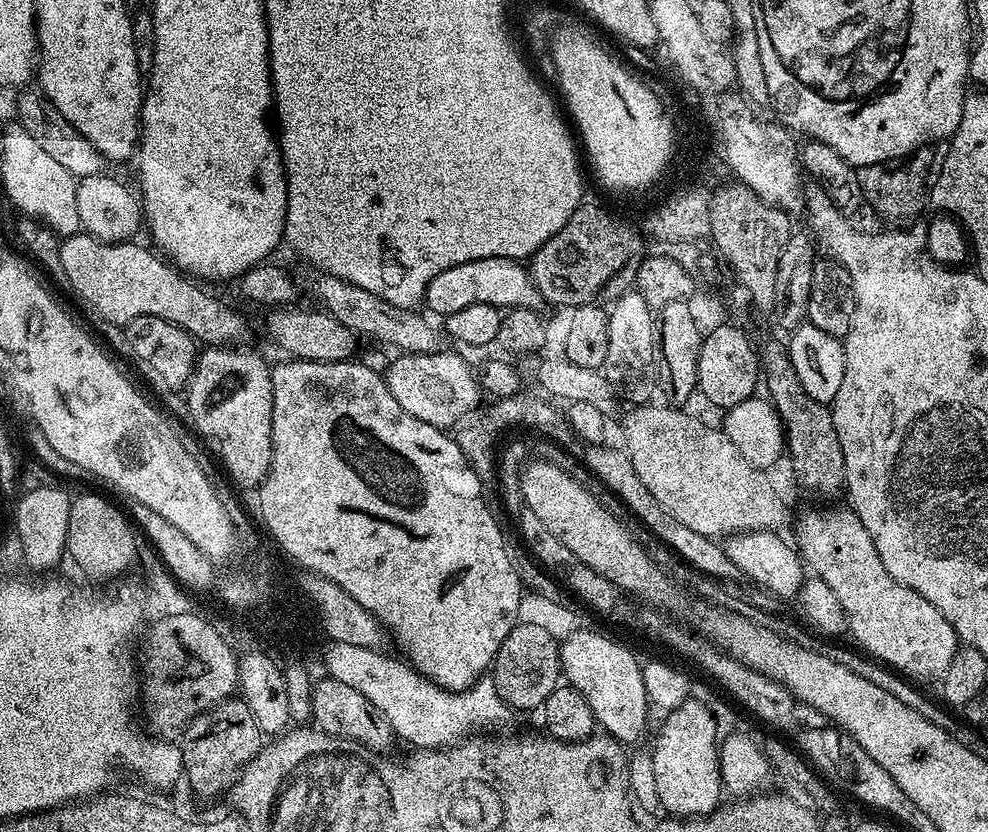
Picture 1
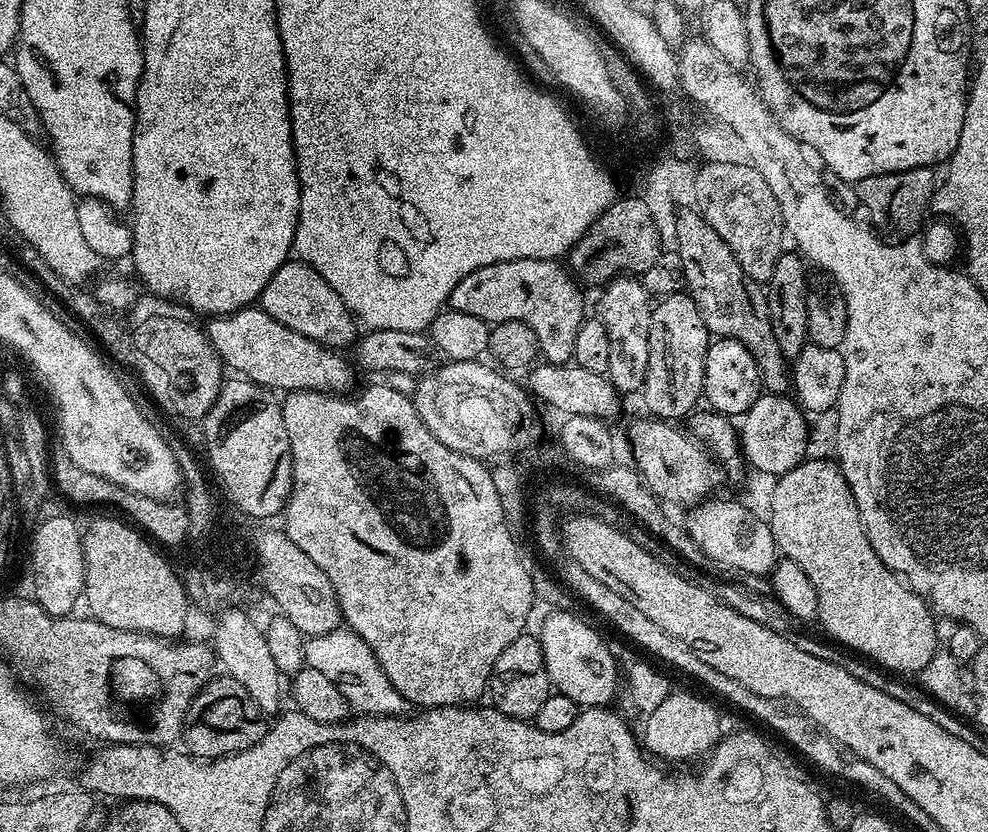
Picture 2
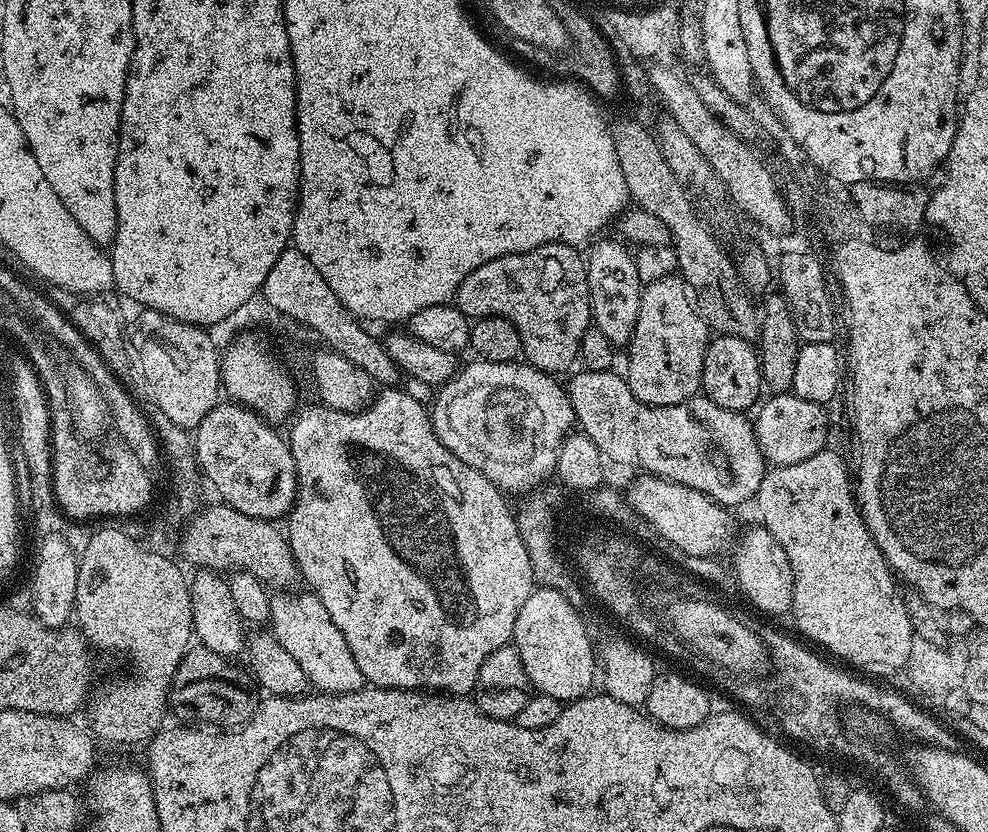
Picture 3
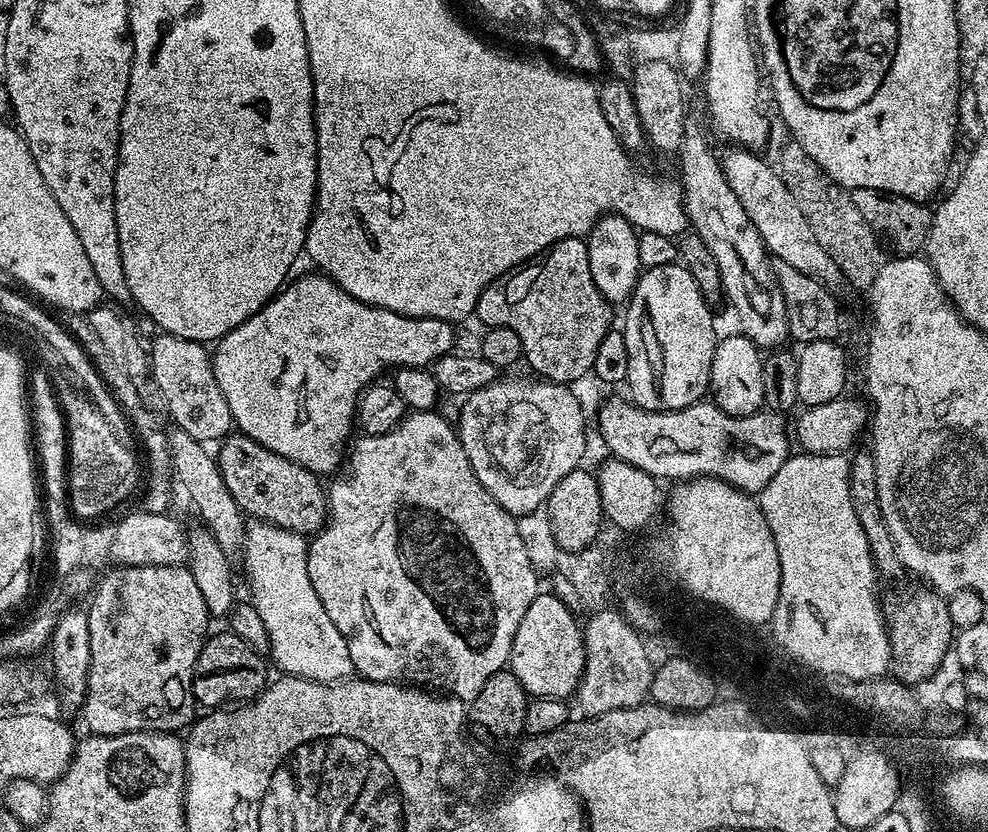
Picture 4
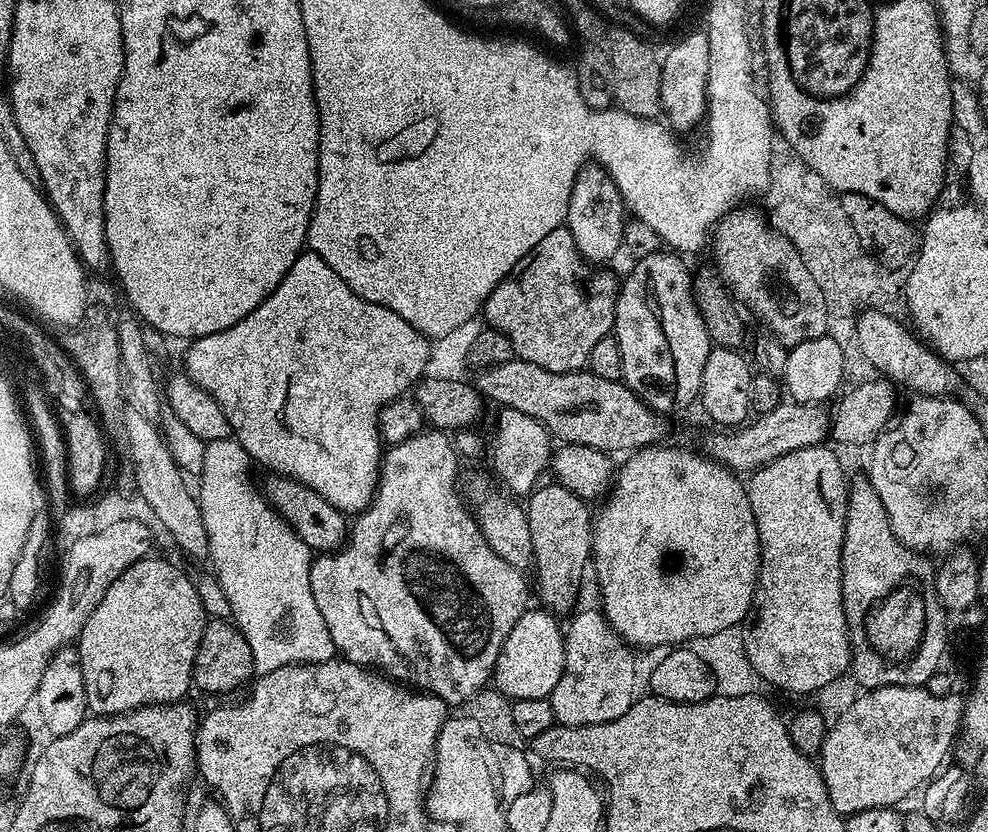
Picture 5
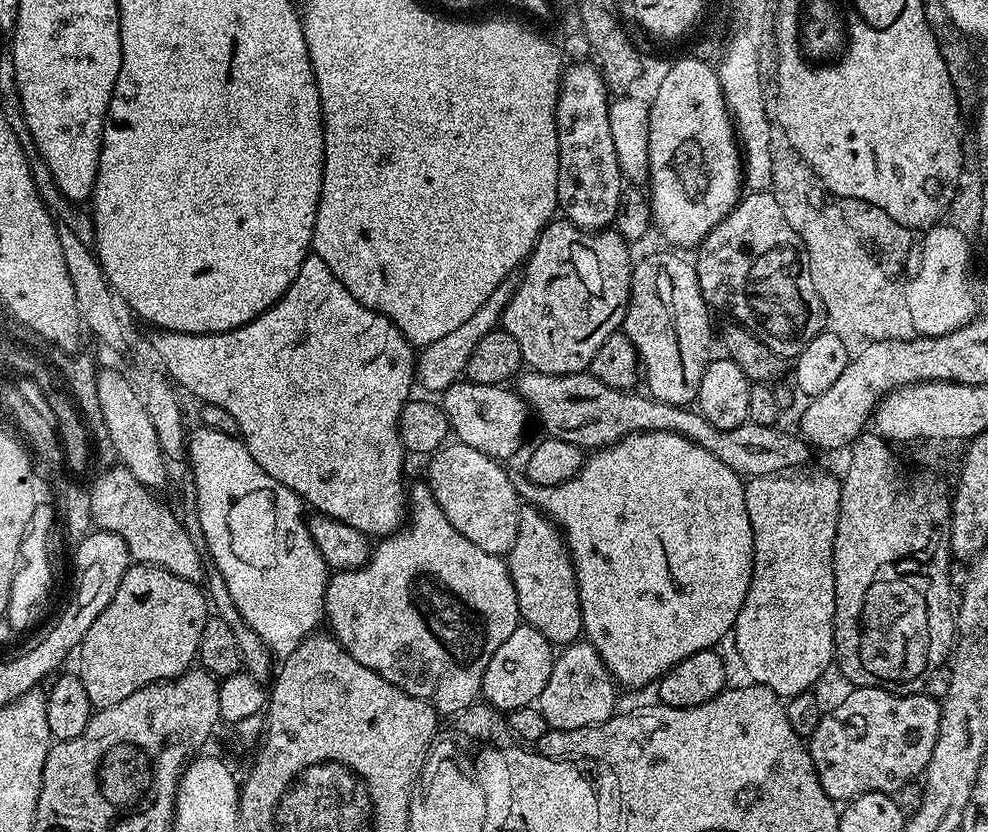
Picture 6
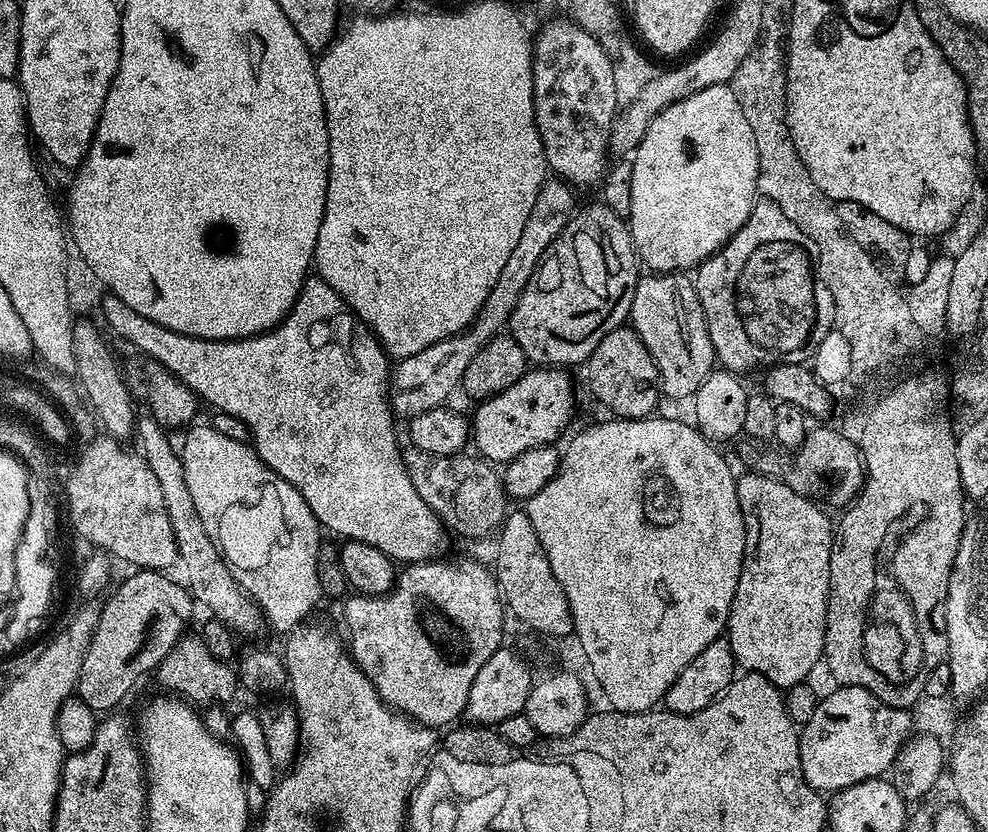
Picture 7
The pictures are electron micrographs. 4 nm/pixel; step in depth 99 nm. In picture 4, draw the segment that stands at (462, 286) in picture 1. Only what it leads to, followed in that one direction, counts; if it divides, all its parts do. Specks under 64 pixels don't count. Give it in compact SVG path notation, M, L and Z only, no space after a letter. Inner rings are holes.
M567 236L558 242L554 242L549 248L544 249L543 253L523 264L519 268L512 269L507 275L502 275L496 280L490 281L482 290L480 297L476 302L475 319L481 320L481 325L489 328L509 328L514 330L514 334L518 334L518 342L521 343L521 353L523 363L529 364L533 368L537 377L543 378L554 384L575 385L575 380L580 380L585 375L591 373L592 363L594 362L594 354L598 354L598 342L602 342L602 338L610 330L608 324L612 320L613 309L608 301L602 298L602 294L598 290L598 286L594 286L594 278L590 278L590 264L588 262L588 245L579 236Z

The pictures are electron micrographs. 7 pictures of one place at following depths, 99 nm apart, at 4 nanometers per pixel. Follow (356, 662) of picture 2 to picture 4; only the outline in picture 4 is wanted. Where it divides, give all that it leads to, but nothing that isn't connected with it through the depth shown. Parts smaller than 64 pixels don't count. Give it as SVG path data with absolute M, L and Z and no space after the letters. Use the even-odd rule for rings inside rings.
M252 522L242 537L242 548L243 544L244 572L248 575L248 592L252 595L250 603L258 612L258 618L262 618L268 635L267 651L272 652L273 662L281 668L279 671L327 684L349 679L354 669L350 650L346 650L348 639L338 634L334 622L330 622L330 616L322 610L314 586L310 586L305 537L285 528L275 528L273 524Z

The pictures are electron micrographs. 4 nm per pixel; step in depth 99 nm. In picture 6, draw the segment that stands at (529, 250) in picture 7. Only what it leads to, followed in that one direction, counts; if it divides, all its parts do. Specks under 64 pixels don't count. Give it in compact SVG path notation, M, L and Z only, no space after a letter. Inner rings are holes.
M515 275L507 276L494 290L494 294L490 294L490 298L486 298L486 302L482 302L482 306L478 306L478 310L474 310L474 314L470 314L466 322L462 322L462 326L450 330L446 338L438 338L433 344L425 344L419 349L415 377L419 387L421 384L428 392L442 394L465 375L470 354L474 354L474 346L478 346L478 342L482 342L486 334L497 331L498 325L503 321L504 311L514 294L517 283Z

